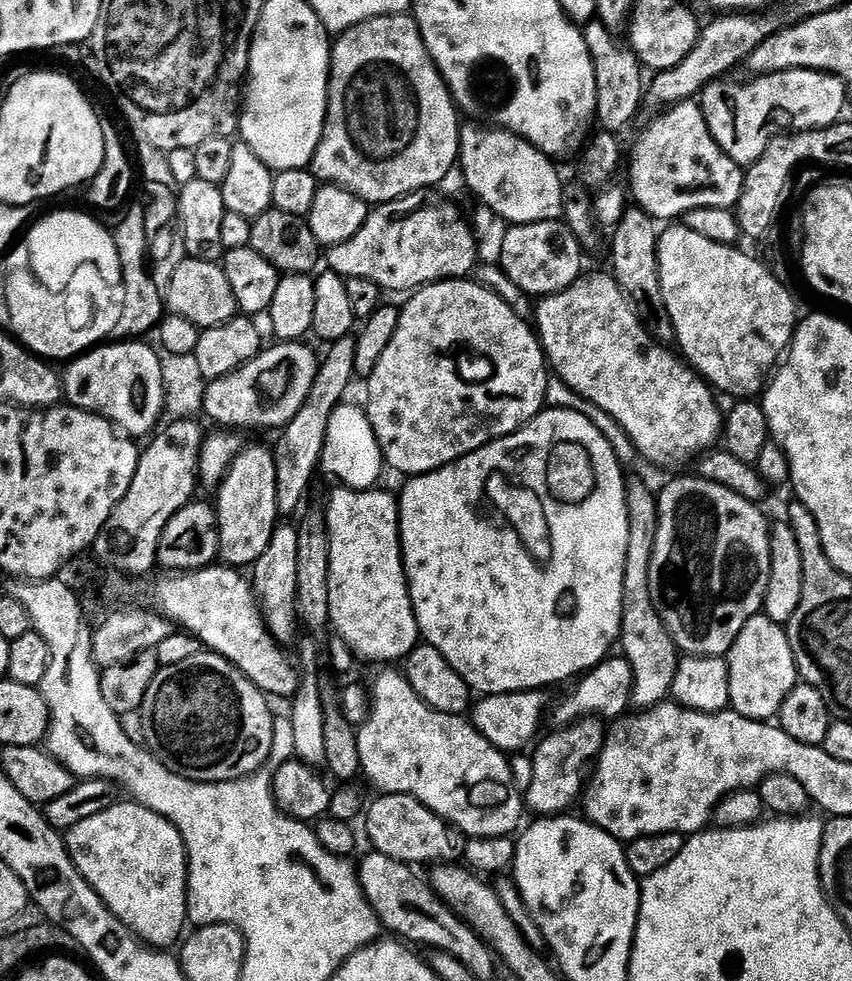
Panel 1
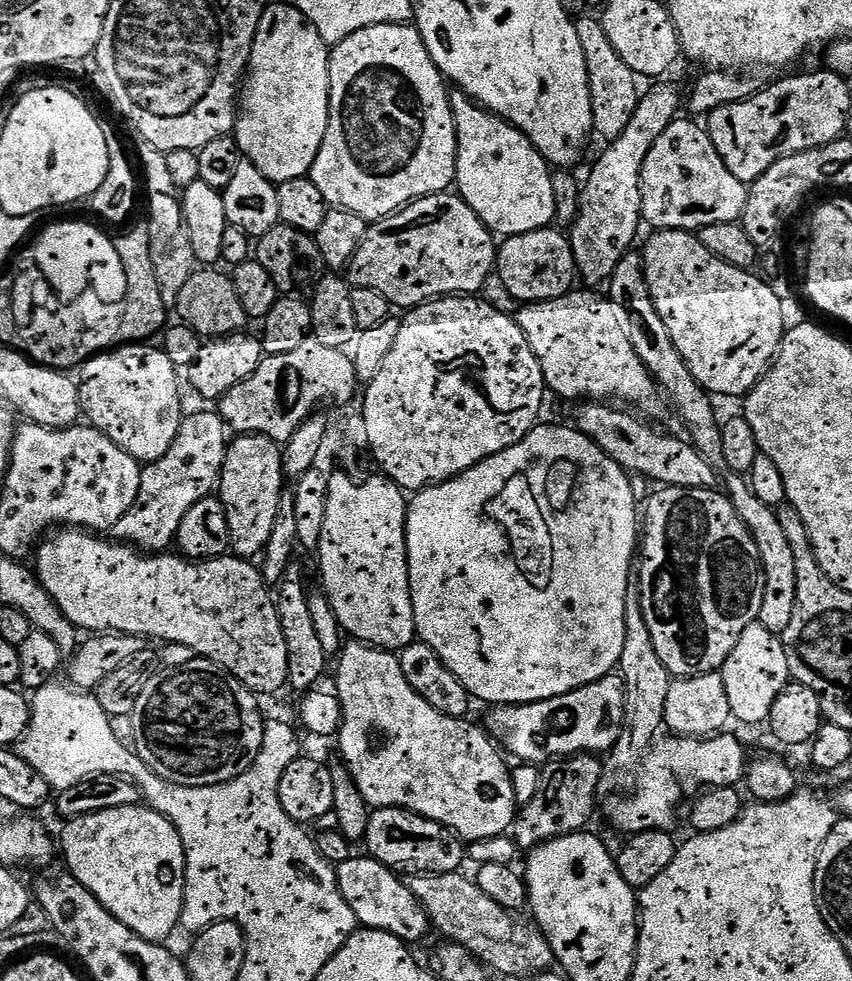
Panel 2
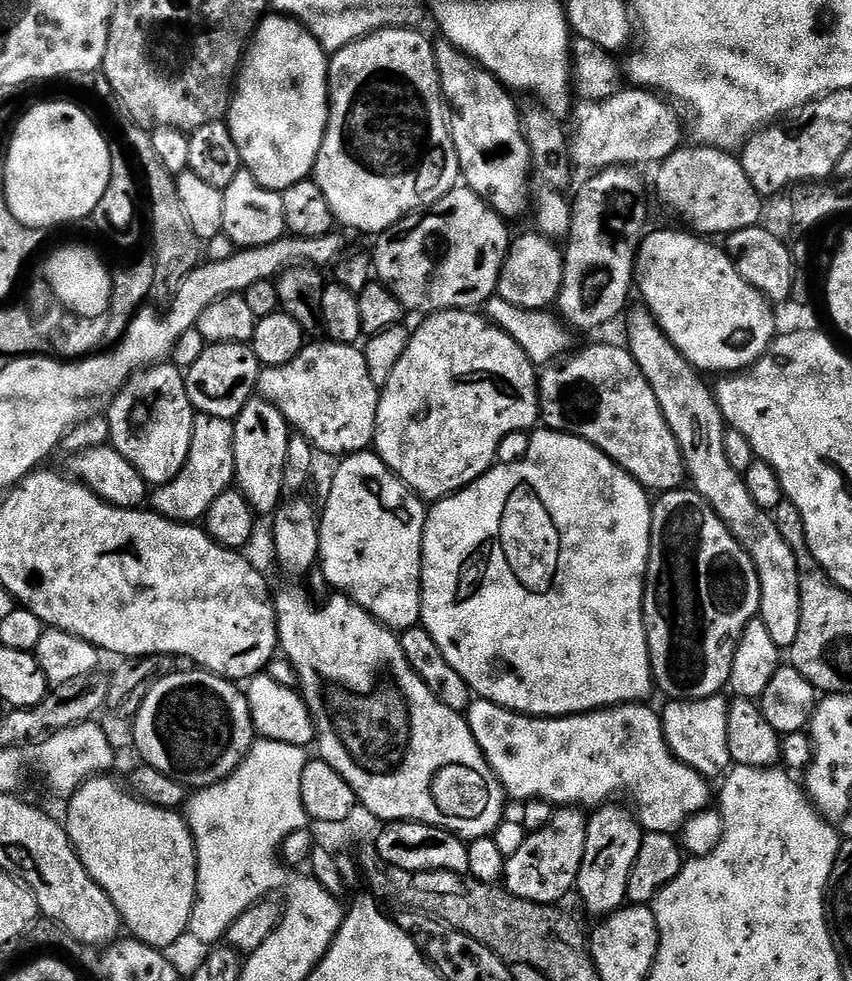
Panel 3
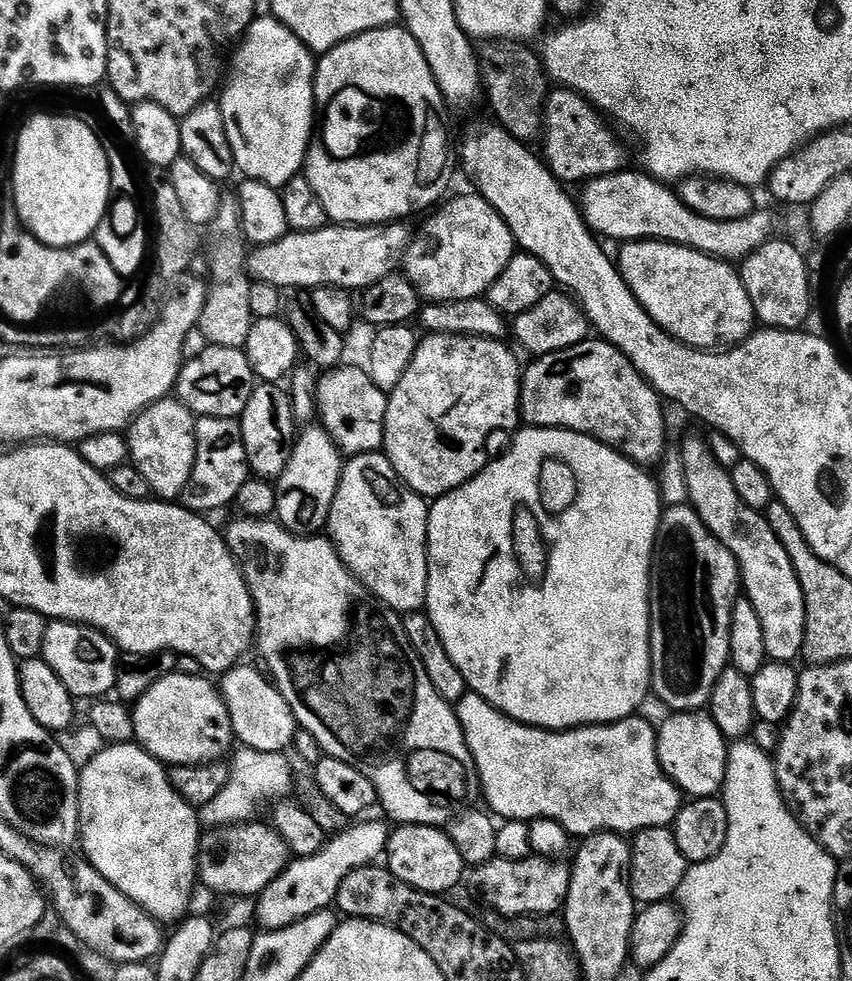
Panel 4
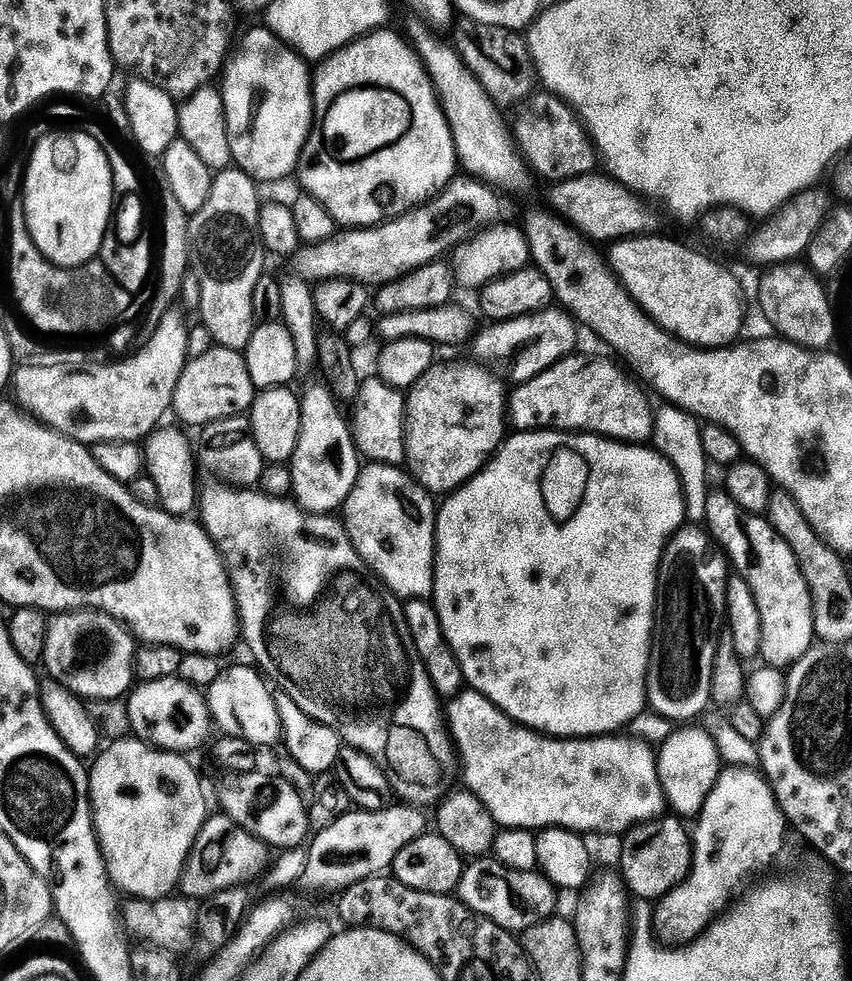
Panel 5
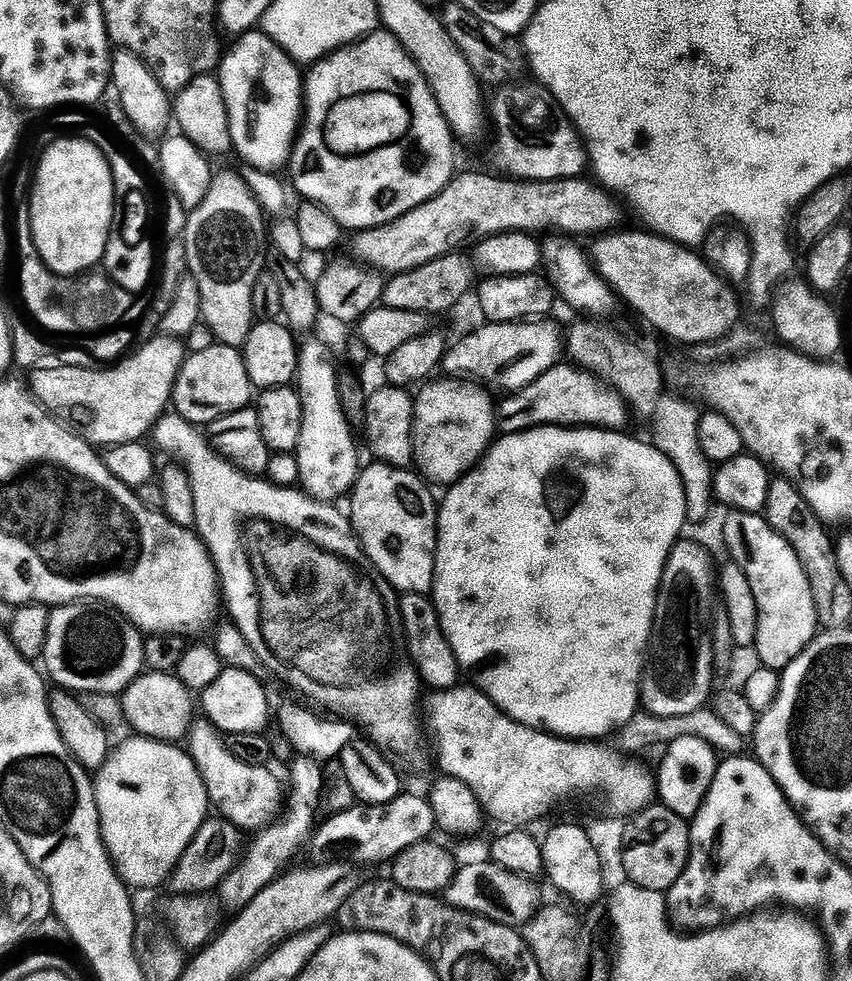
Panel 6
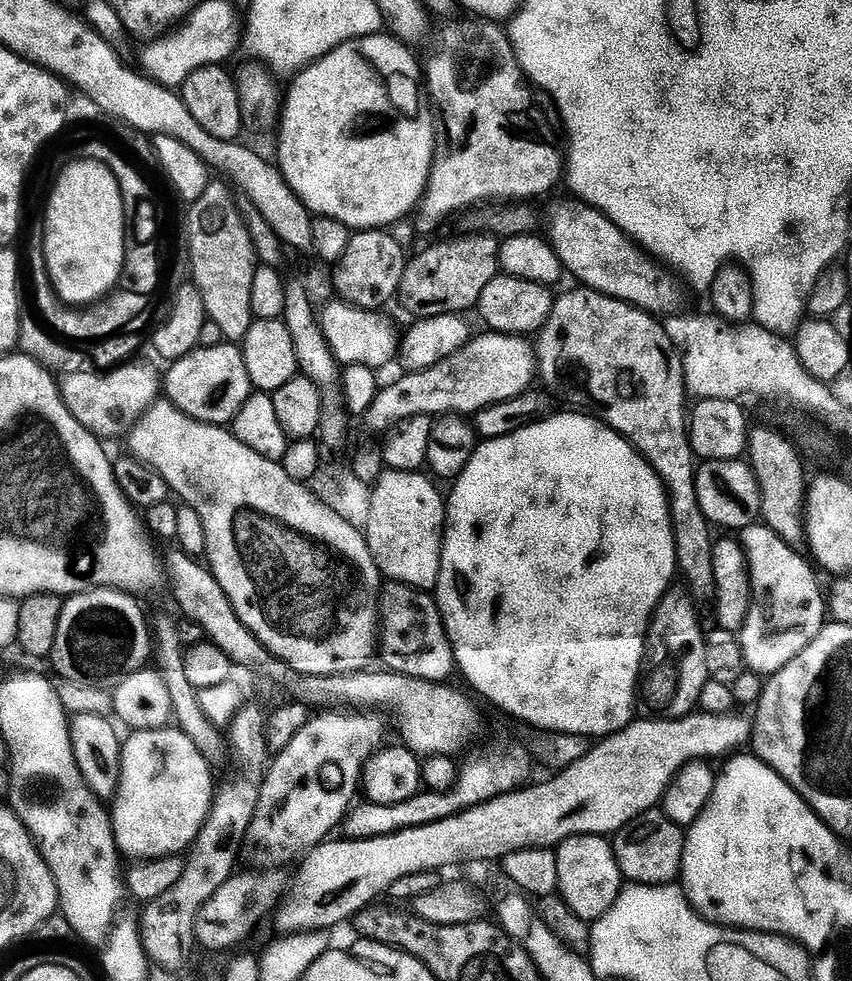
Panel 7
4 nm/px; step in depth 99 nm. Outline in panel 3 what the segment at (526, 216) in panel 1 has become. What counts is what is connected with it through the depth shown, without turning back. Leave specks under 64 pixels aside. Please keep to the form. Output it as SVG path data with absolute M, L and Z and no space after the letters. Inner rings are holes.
M440 42L435 45L436 65L440 75L440 94L444 98L447 111L450 113L450 127L456 157L460 163L460 175L463 183L470 190L478 193L486 203L501 216L511 218L529 211L528 175L533 175L530 146L524 137L524 129L520 126L518 108L512 102L513 93L505 88L496 77L490 75L481 64L477 64L471 56L455 48L453 44Z

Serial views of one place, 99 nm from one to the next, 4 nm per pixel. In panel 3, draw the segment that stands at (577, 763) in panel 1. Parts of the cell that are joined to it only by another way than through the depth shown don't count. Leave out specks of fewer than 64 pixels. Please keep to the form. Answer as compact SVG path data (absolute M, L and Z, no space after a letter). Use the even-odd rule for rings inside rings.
M560 806L551 813L540 829L529 831L522 846L504 861L503 887L513 896L538 902L559 905L560 899L575 889L576 879L584 861L588 816L579 807Z

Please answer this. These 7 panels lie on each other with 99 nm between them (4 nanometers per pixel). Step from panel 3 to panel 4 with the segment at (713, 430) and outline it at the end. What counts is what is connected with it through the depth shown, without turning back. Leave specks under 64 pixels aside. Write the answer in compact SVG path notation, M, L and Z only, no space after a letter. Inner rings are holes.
M692 436L679 449L685 466L685 482L688 487L687 503L702 518L702 522L714 534L740 567L743 595L758 613L762 622L762 638L766 638L768 660L792 664L801 659L806 638L806 602L798 574L790 562L790 554L782 550L782 542L768 525L763 511L746 506L734 490L731 471L723 468L708 449L707 439Z

